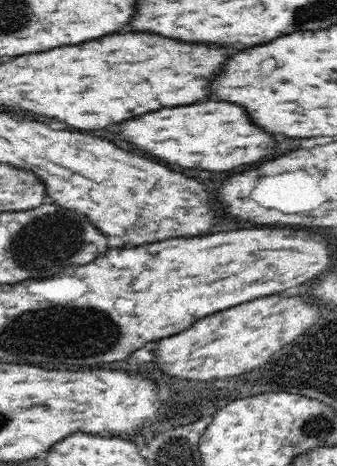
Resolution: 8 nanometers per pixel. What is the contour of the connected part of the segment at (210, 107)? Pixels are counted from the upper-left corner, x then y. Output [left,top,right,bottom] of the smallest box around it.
[120,101,276,171]

